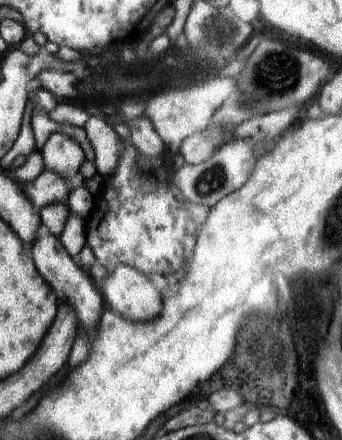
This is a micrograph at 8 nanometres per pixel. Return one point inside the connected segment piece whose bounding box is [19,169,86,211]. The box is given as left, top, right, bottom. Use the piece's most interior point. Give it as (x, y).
(47, 188)

